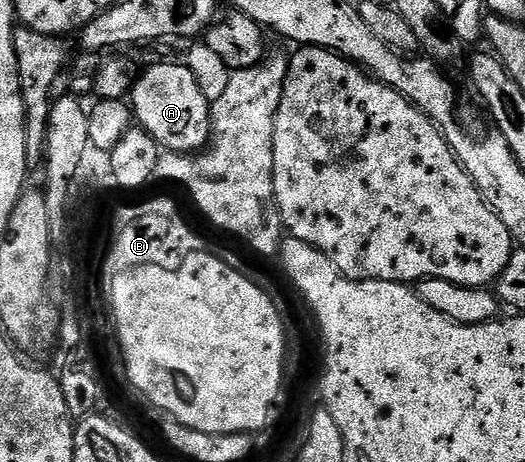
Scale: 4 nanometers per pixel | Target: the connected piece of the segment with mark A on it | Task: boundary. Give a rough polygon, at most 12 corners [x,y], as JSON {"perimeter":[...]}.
{"perimeter":[[152,65],[130,108],[158,145],[194,141],[210,102],[187,67]]}

